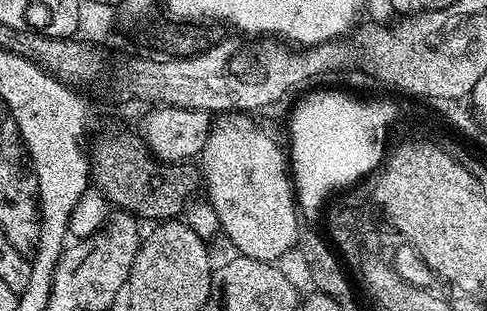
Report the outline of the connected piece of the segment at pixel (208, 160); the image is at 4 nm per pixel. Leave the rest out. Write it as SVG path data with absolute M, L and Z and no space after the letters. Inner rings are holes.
M225 113L219 115L213 121L213 128L210 132L210 136L207 139L207 144L204 146L200 155L200 176L204 181L204 192L208 195L208 202L216 210L216 218L218 219L219 229L224 233L228 239L234 243L234 252L247 256L248 258L254 258L258 260L265 260L269 262L278 262L282 255L291 247L292 249L297 245L298 238L294 234L294 220L299 216L299 209L295 203L294 185L291 183L291 170L288 167L288 156L285 151L282 152L278 149L278 144L270 136L265 136L260 129L254 125L254 118L246 115L245 113Z

